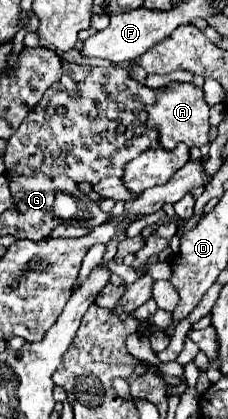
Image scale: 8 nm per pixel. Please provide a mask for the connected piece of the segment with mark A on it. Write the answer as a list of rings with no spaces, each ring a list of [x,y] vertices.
[[[171,83],[171,87],[163,93],[157,95],[157,103],[153,107],[149,107],[149,121],[155,125],[155,129],[159,131],[159,145],[165,151],[171,151],[177,143],[185,143],[187,147],[203,147],[205,143],[209,143],[209,105],[203,99],[203,91],[195,85],[189,83]]]

